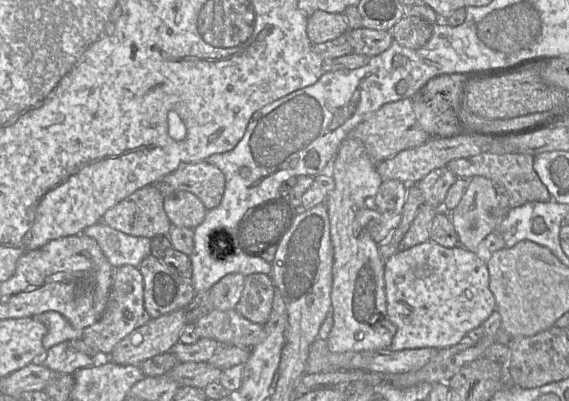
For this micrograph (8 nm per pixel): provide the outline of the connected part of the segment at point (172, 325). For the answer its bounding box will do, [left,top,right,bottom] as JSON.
[105,309,186,366]

